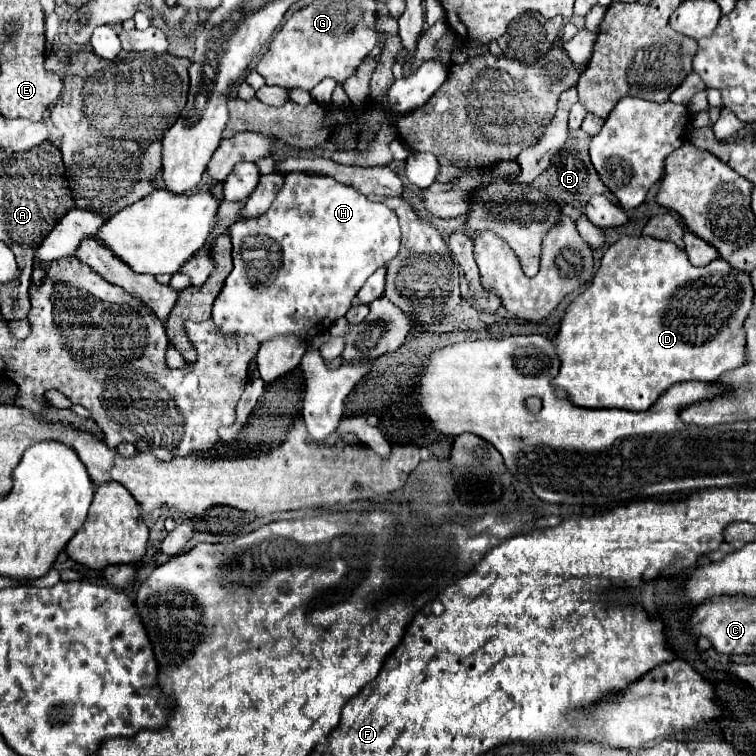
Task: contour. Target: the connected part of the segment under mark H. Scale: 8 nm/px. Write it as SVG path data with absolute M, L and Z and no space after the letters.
M307 173L285 175L283 189L277 193L271 209L253 221L233 223L229 235L233 241L233 271L213 303L211 321L223 335L253 335L259 343L287 335L309 341L327 331L349 311L367 277L375 269L385 267L399 253L401 245L397 217L387 205L373 203L353 187L341 185L327 175Z

